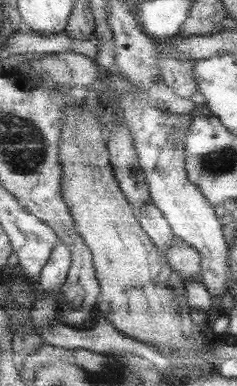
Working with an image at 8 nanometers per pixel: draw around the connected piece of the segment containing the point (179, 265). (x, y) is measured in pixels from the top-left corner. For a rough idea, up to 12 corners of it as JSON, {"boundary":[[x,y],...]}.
{"boundary":[[176,236],[165,251],[186,281],[201,281],[202,254]]}

